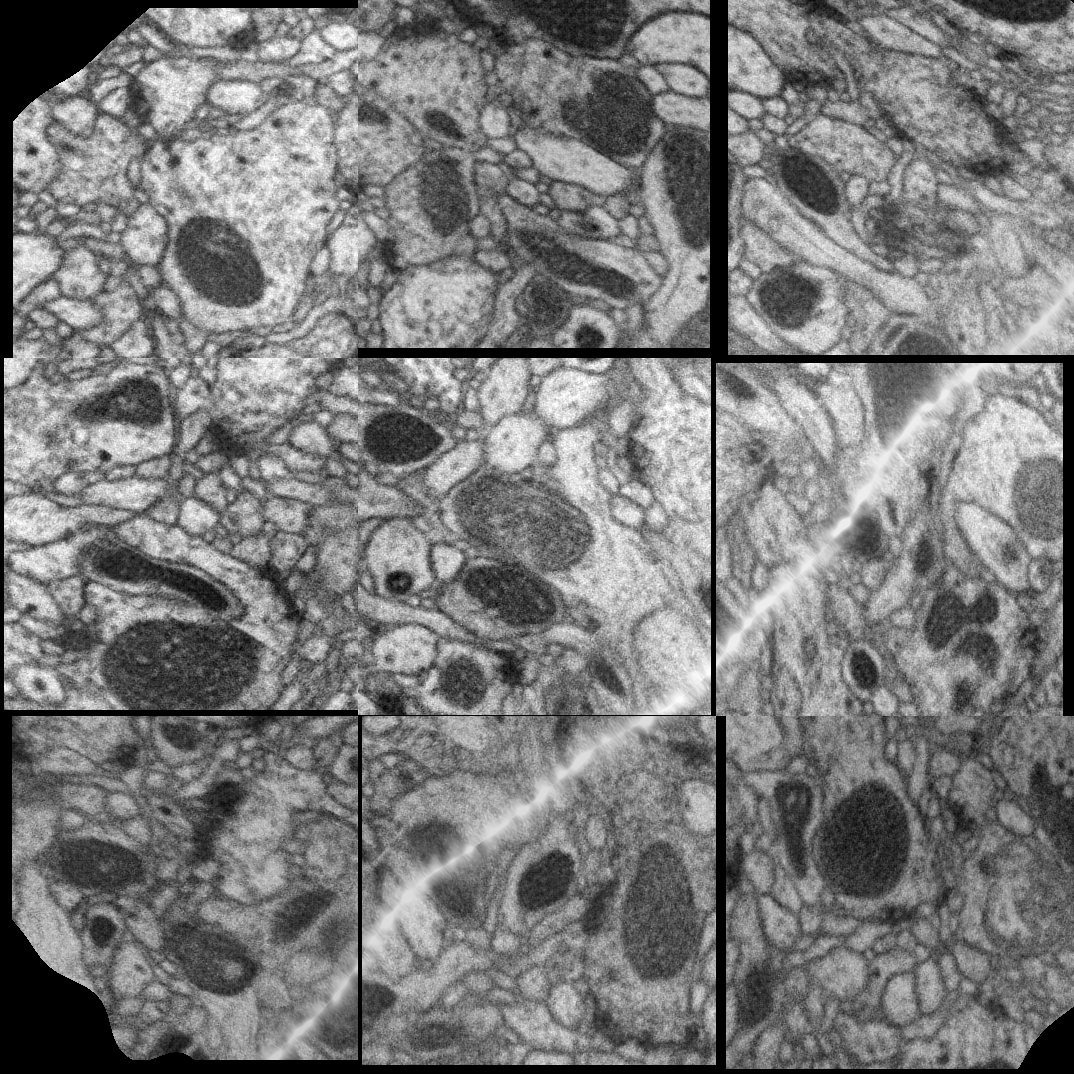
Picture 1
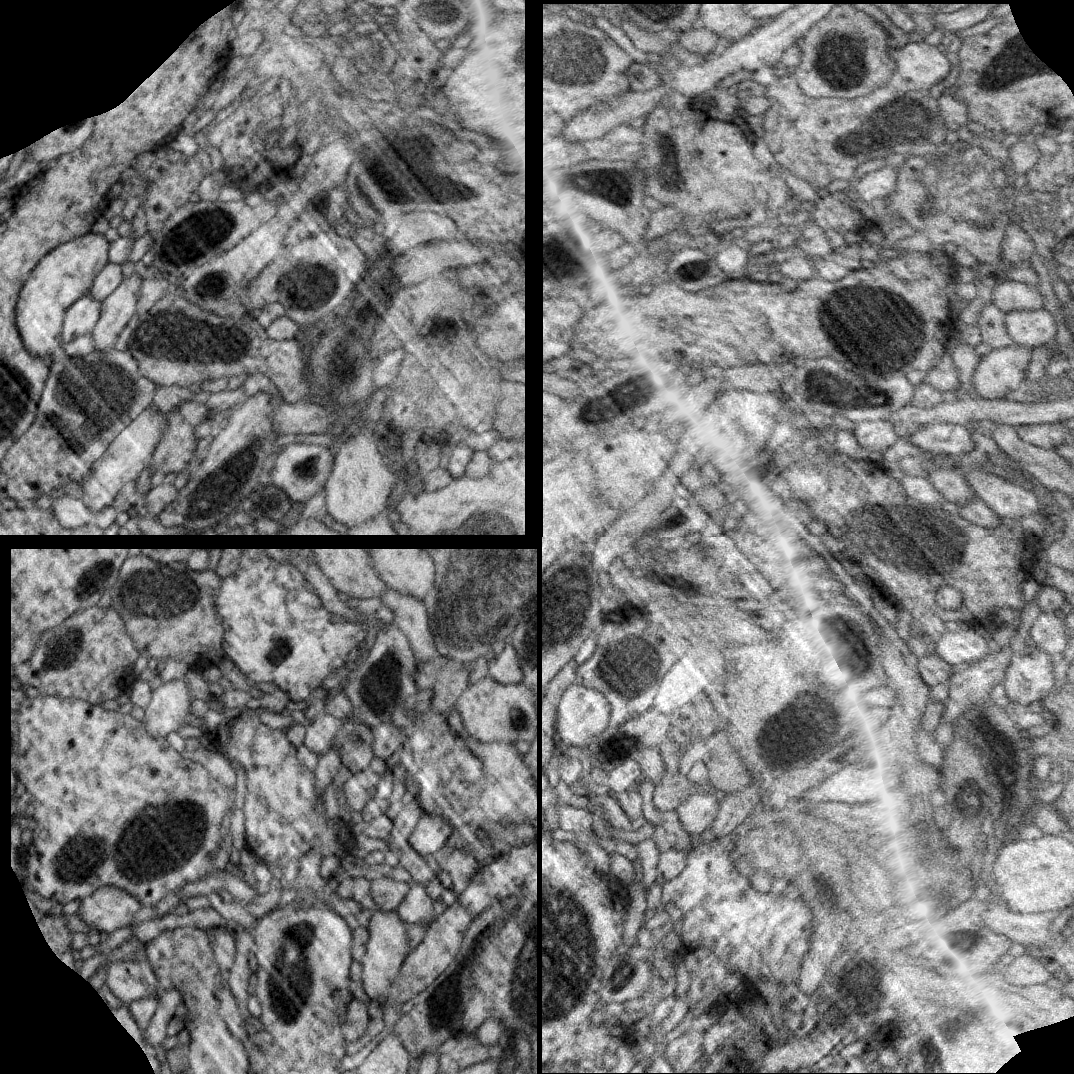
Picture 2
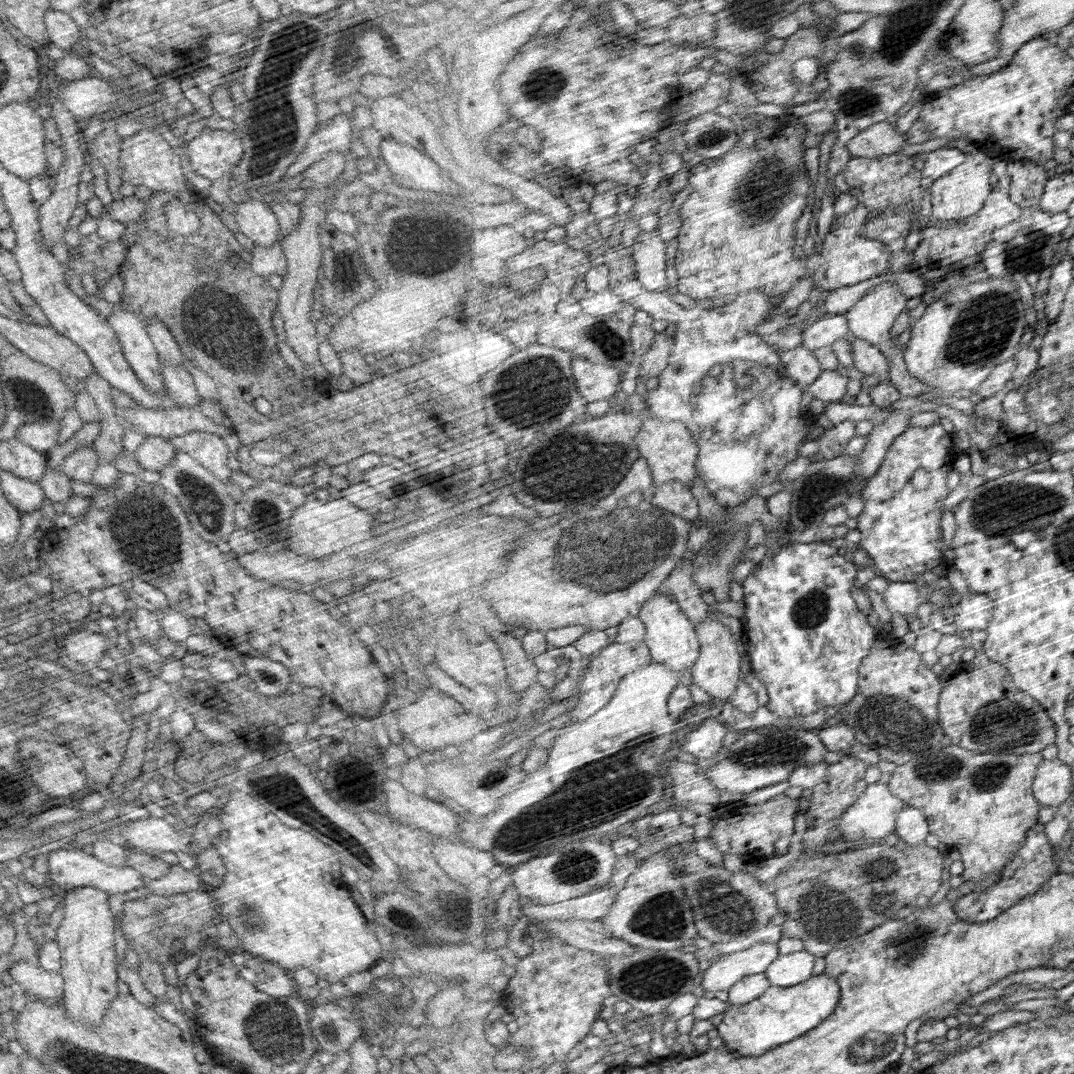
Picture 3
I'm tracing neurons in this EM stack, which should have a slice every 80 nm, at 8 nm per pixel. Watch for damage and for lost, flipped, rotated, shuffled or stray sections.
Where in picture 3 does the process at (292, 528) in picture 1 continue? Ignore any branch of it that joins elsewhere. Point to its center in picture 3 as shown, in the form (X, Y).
(803, 366)

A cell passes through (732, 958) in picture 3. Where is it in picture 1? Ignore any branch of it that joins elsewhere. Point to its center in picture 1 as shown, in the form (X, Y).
(703, 112)

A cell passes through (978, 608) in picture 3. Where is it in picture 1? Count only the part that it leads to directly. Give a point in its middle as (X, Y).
(357, 250)

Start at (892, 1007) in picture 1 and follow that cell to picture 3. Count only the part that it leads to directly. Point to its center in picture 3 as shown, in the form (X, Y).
(16, 458)

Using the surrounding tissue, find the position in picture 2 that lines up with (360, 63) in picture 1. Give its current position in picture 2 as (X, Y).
(15, 646)

